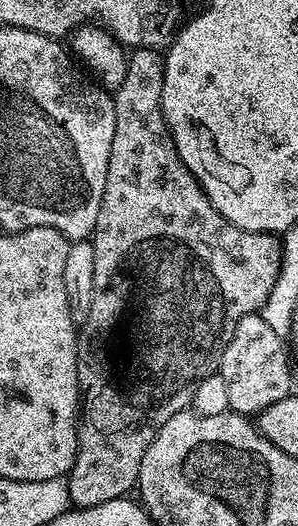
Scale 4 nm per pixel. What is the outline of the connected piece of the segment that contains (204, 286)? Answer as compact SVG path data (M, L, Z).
M137 47L128 58L126 75L112 94L115 107L115 139L111 139L111 159L107 163L107 183L103 191L103 203L99 207L97 225L93 228L91 240L95 251L95 279L91 307L87 311L87 319L79 327L79 344L77 347L77 378L81 388L81 404L77 423L77 454L73 469L67 475L69 482L69 499L76 508L86 509L99 503L115 501L126 496L130 488L136 486L139 467L143 463L143 455L147 455L147 447L155 439L155 435L176 413L184 413L190 408L193 391L196 385L203 383L212 373L221 368L223 351L227 343L235 335L235 327L239 319L258 312L277 282L281 274L282 242L272 233L252 233L235 227L207 199L203 187L187 171L183 159L179 159L173 136L169 134L169 125L161 110L161 92L163 91L163 57L153 47Z

